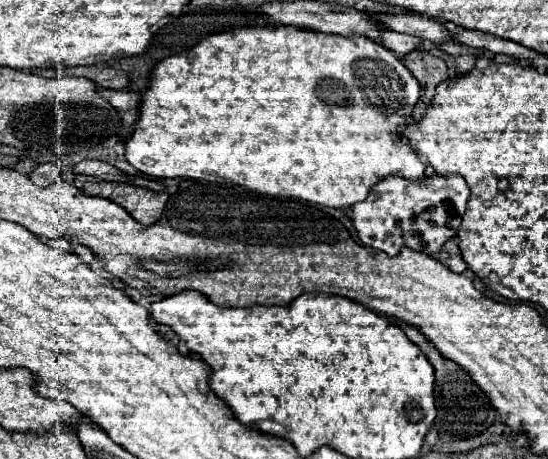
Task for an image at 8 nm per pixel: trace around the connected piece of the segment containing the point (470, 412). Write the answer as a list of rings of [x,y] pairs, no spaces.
[[[395,321],[405,333],[407,337],[419,345],[419,349],[429,357],[429,363],[435,369],[435,405],[437,405],[437,419],[435,419],[435,431],[439,433],[439,441],[441,443],[457,443],[457,441],[469,441],[469,439],[477,439],[483,433],[487,433],[487,429],[493,425],[495,421],[495,409],[489,403],[489,399],[485,399],[485,393],[471,381],[471,377],[461,371],[461,367],[445,357],[439,355],[439,351],[411,325],[403,323],[403,321]]]

